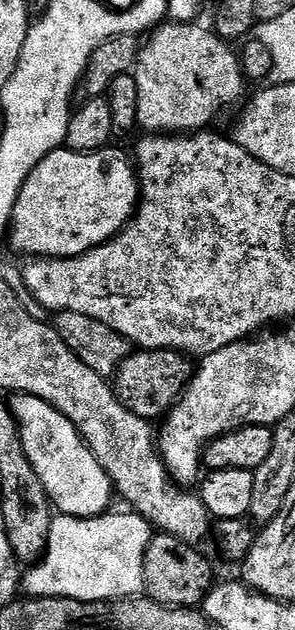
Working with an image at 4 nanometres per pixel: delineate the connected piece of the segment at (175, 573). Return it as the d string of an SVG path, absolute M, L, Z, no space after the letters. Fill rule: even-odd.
M154 533L143 560L144 597L171 608L187 610L200 607L215 585L213 566L201 552L198 547L190 546L174 534Z

